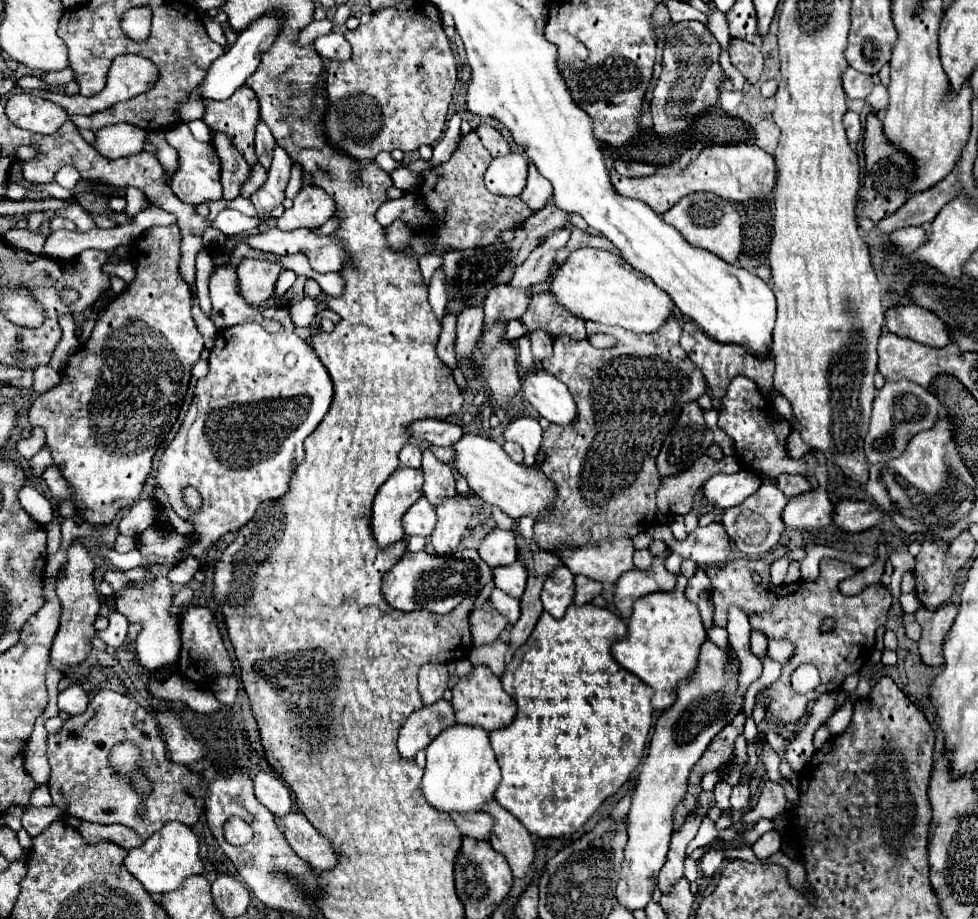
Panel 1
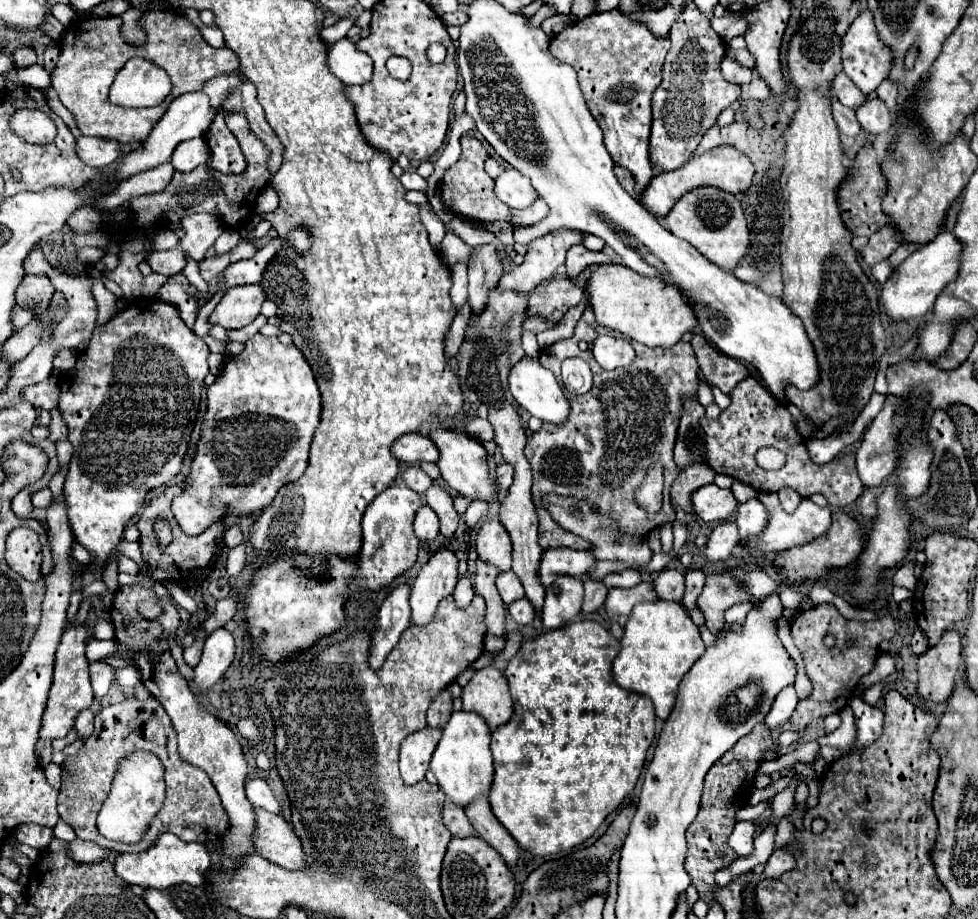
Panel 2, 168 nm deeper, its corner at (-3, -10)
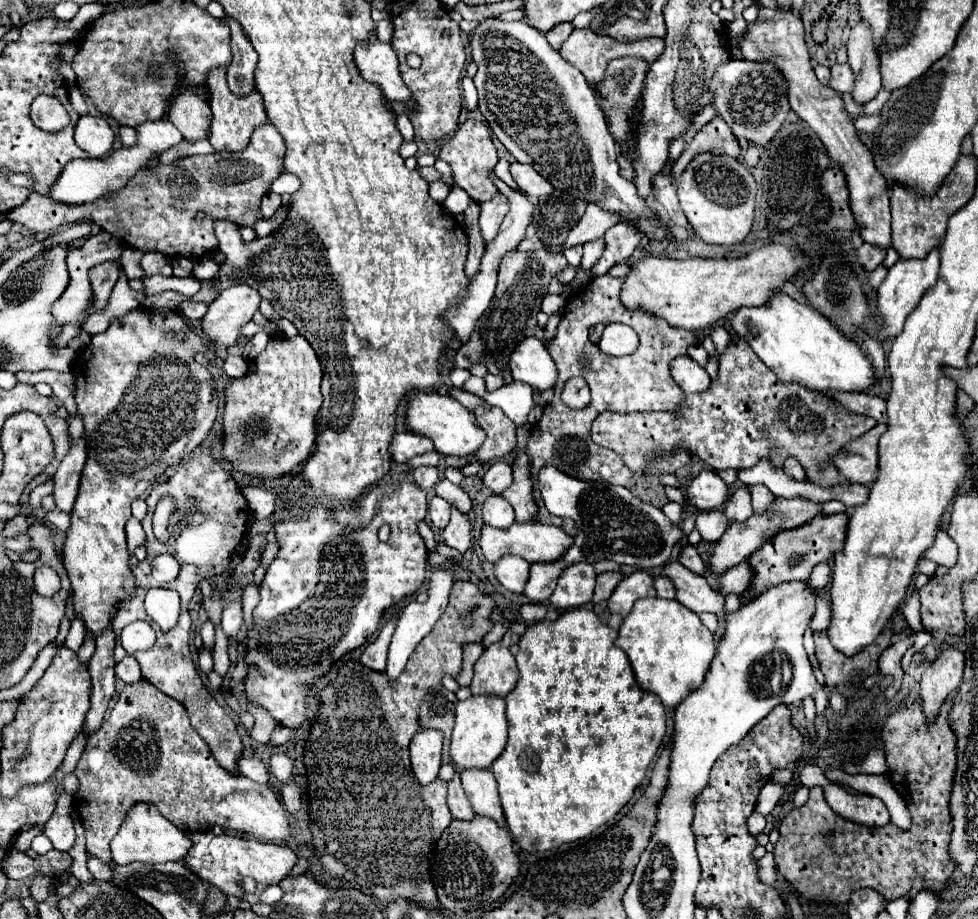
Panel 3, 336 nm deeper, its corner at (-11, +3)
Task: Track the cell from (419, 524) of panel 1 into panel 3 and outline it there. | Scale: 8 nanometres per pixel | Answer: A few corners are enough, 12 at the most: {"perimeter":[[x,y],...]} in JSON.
{"perimeter":[[432,496],[428,520],[444,528],[450,520],[450,504],[440,496]]}

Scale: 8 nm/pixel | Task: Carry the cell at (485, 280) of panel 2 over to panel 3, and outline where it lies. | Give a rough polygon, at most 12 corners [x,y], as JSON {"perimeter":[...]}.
{"perimeter":[[502,194],[480,204],[480,234],[484,244],[494,240],[508,212]]}

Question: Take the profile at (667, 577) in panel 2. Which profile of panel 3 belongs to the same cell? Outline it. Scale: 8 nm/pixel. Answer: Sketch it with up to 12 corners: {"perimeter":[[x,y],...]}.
{"perimeter":[[668,576],[654,580],[660,598],[676,598],[674,582]]}

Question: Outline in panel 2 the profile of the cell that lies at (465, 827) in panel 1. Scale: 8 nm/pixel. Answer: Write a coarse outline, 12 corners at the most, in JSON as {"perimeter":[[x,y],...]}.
{"perimeter":[[444,801],[442,819],[454,837],[476,835],[464,809]]}

